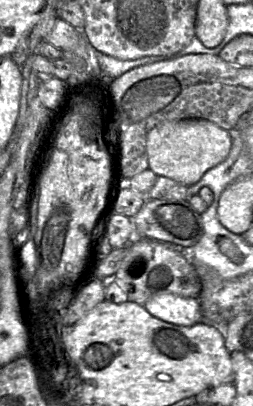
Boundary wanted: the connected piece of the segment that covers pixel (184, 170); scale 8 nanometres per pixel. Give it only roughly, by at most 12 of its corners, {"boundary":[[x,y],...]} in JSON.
{"boundary":[[199,118],[147,134],[149,168],[189,187],[227,158],[232,132]]}

